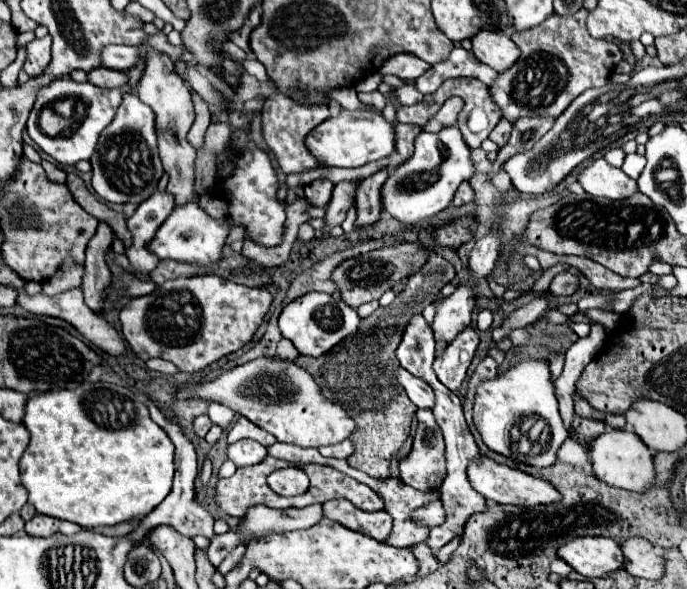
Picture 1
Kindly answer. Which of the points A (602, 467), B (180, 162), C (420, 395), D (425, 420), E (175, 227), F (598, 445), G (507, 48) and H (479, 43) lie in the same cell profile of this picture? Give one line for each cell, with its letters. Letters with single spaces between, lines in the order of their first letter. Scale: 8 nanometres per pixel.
A F
B
C
D
E
G H

